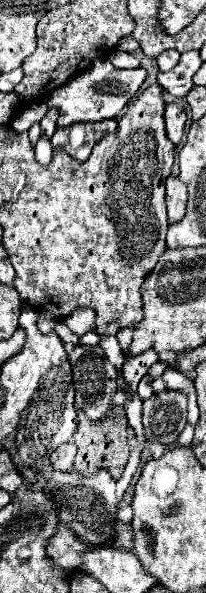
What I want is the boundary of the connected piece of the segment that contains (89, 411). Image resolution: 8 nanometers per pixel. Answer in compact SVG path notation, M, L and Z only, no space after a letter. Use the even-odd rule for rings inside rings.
M56 323L54 327L56 335L62 339L62 343L72 343L78 345L68 357L70 357L70 365L72 365L72 373L74 373L74 387L76 387L76 409L80 409L82 413L86 413L90 419L100 419L108 405L112 403L112 397L116 393L116 369L110 365L110 361L104 357L104 351L96 345L96 347L88 347L88 345L80 345L80 337L76 333L72 333L64 323Z

